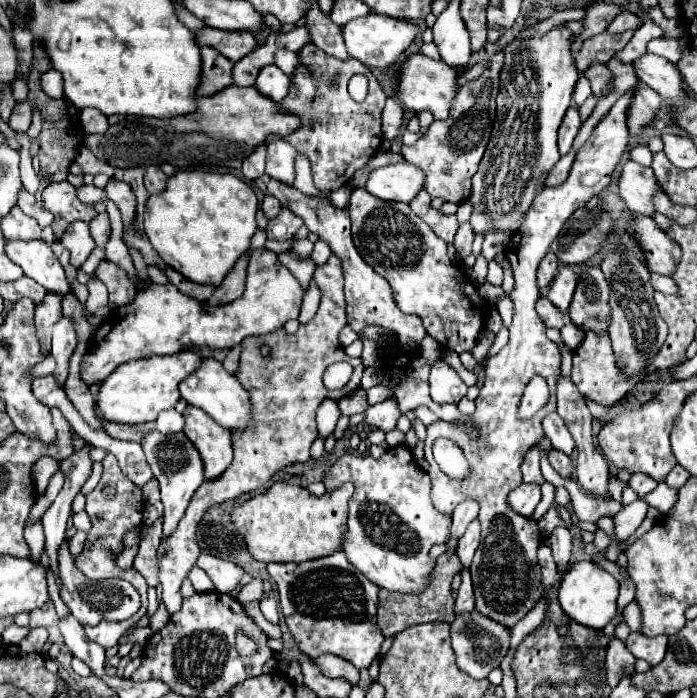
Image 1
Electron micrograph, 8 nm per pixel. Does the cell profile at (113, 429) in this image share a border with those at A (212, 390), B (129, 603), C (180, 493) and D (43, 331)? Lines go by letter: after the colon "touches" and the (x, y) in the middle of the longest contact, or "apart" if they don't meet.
A: apart
B: apart
C: touches (145, 433)
D: apart

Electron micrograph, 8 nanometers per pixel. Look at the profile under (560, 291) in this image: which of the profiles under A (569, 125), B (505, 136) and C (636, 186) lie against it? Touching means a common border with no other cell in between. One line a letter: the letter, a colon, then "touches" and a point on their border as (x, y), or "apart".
A: apart
B: apart
C: apart

